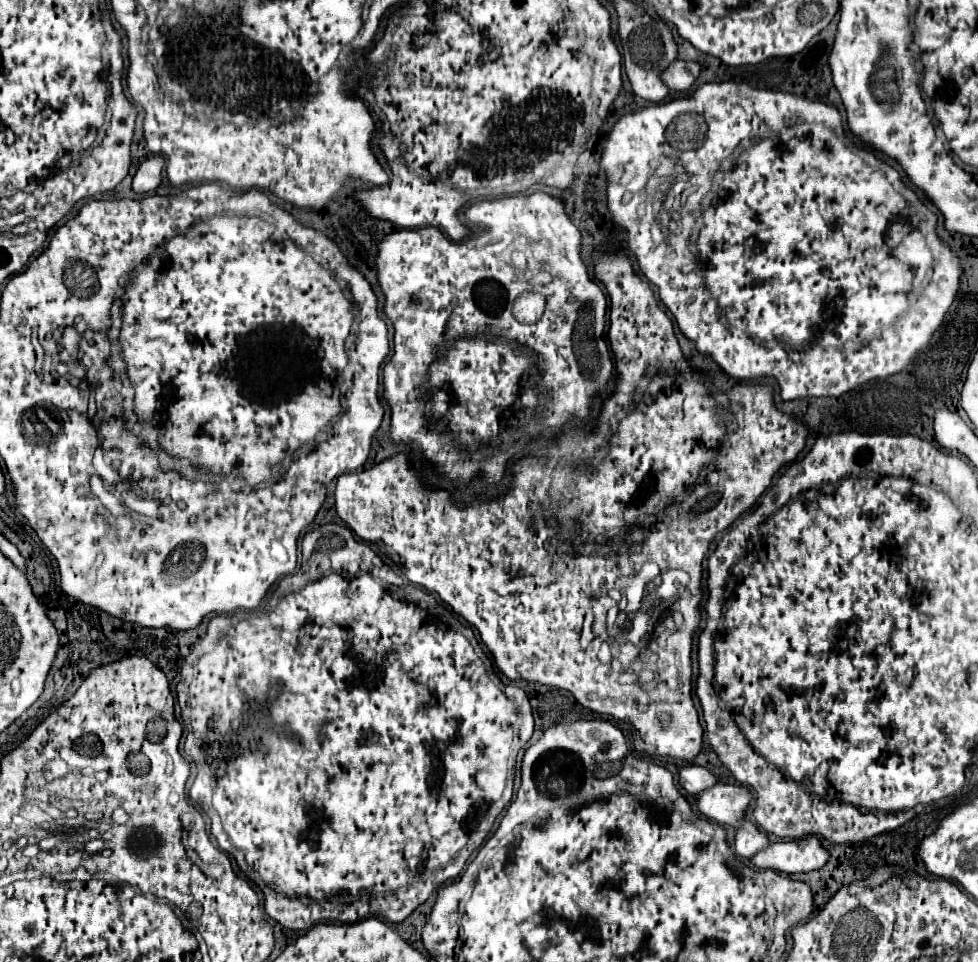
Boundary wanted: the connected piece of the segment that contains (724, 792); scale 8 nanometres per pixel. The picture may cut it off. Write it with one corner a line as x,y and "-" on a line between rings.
714,784
708,790
702,790
694,796
696,808
700,814
704,814
708,820
734,826
744,816
748,804
750,804
750,792
746,786
738,784

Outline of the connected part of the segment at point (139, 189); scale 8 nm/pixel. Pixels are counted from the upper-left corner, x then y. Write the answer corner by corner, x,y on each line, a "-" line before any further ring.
154,156
148,158
140,164
134,182
132,182
132,190
136,194
154,194
154,190
158,188
160,180
162,180
162,166
164,166
164,158
162,156

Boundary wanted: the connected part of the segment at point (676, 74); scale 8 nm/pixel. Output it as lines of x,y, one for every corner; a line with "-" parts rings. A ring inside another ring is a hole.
674,60
662,74
662,82
672,90
672,92
686,92
694,80
700,74
700,64
696,62
686,62
686,60

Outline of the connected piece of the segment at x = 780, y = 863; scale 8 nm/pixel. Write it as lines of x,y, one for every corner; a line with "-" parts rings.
818,838
772,842
750,858
756,868
772,868
786,874
818,870
826,864
826,860
828,852
822,848

